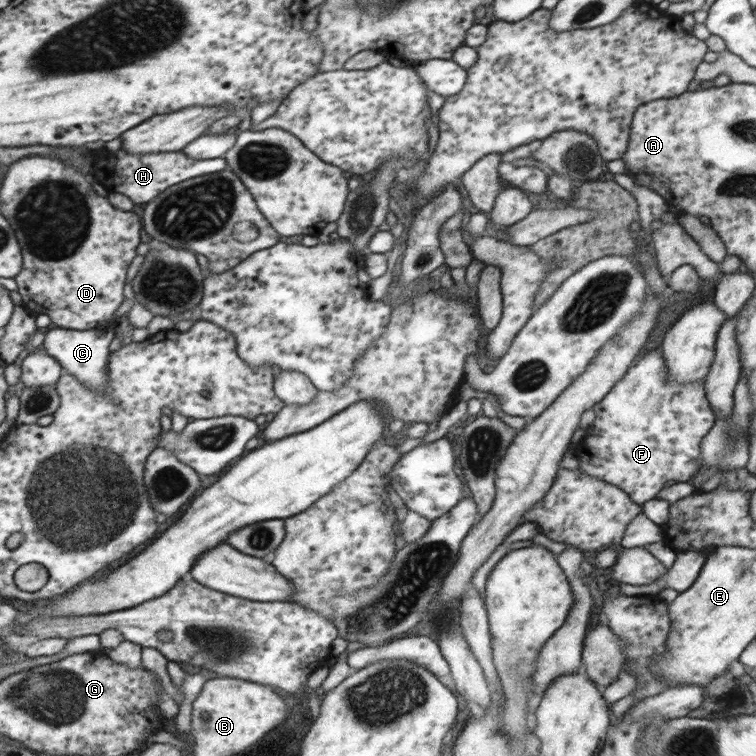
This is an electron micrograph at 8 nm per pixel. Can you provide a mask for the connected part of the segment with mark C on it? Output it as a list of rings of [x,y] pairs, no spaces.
[[[112,327],[104,331],[96,330],[67,330],[54,328],[45,334],[44,351],[55,358],[64,371],[73,374],[81,383],[85,383],[92,390],[101,391],[109,384],[108,366],[110,362],[110,343],[115,338]]]

